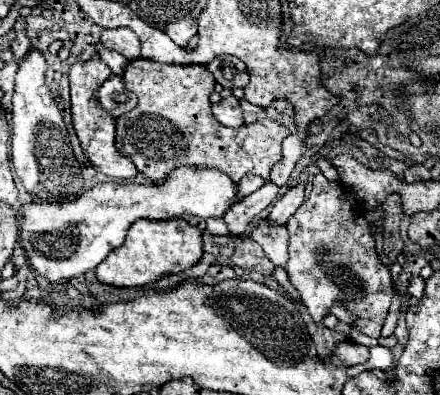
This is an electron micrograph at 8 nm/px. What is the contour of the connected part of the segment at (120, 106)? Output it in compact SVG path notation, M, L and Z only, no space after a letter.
M112 76L100 86L98 102L104 110L108 110L112 118L120 118L136 106L136 96L130 90L126 90L120 76Z

